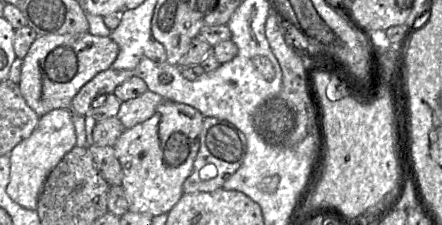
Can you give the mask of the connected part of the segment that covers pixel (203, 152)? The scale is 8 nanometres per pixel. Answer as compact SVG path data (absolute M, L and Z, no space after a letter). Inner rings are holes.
M204 117L200 133L200 147L195 157L192 172L183 183L183 194L212 192L242 165L247 151L244 134L231 122L214 117Z

